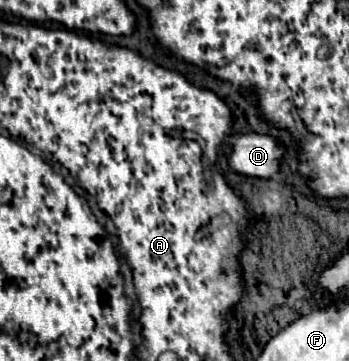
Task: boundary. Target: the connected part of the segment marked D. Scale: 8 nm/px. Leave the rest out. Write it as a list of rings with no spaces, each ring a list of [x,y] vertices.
[[[247,133],[235,139],[227,165],[233,173],[245,177],[271,177],[279,171],[281,155],[283,147],[273,137]]]

